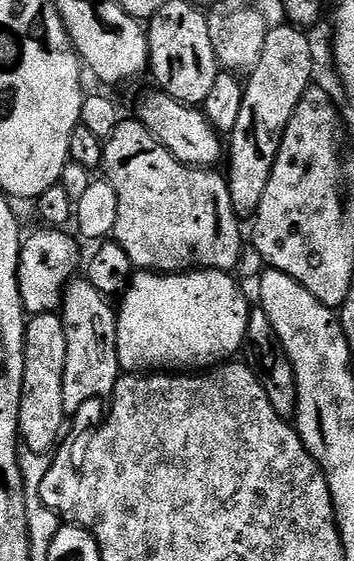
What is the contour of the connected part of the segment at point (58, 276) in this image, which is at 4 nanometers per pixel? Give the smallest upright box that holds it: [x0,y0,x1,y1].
[17,226,78,316]

